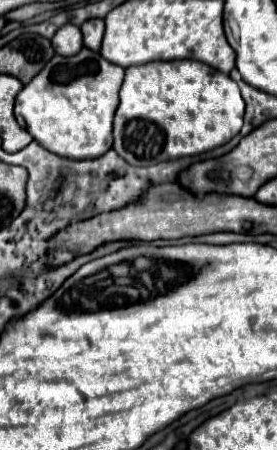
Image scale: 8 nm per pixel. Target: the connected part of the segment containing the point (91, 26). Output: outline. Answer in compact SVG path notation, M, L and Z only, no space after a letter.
M89 19L81 25L83 31L83 43L87 49L99 51L101 49L101 41L103 41L103 31L105 31L105 23L103 19Z

